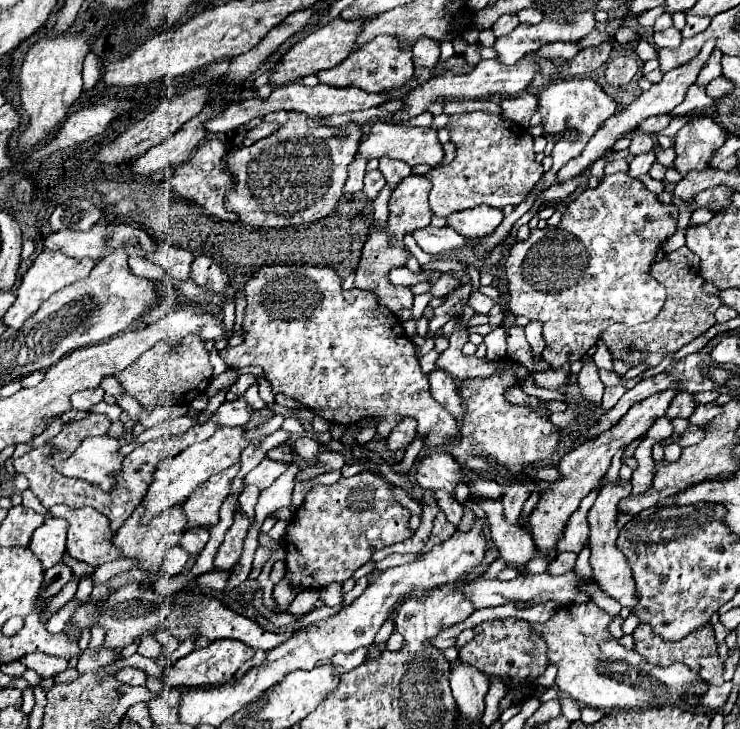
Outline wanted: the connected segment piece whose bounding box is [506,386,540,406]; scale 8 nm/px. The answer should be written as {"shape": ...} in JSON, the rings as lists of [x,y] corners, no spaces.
{"shape":[[[520,386],[510,388],[510,390],[506,392],[506,398],[508,398],[512,404],[532,404],[532,406],[534,406],[534,404],[540,404],[540,400],[538,400],[538,398],[524,394]]]}

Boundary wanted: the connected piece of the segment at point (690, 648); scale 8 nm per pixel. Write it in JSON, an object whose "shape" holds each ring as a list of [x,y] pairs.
{"shape":[[[640,624],[636,628],[636,632],[632,634],[636,640],[636,652],[642,654],[650,664],[658,664],[658,666],[670,666],[674,662],[682,662],[688,668],[692,668],[694,672],[700,674],[702,680],[714,684],[714,686],[722,686],[722,660],[718,656],[718,644],[714,638],[714,630],[710,624],[702,626],[698,632],[692,632],[690,636],[678,640],[678,642],[666,642],[660,636],[654,636],[654,630],[650,628],[650,624]]]}

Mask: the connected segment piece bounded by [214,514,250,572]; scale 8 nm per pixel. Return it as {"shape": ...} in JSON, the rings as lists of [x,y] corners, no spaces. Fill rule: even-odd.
{"shape":[[[236,514],[234,524],[226,532],[226,538],[218,548],[218,554],[216,554],[216,560],[214,560],[216,568],[226,570],[226,572],[232,572],[236,568],[240,554],[242,554],[242,544],[244,544],[248,528],[250,528],[248,518],[242,516],[242,514]]]}

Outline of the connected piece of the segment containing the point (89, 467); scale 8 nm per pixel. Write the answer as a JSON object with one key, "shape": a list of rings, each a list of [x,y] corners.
{"shape":[[[108,434],[84,438],[82,444],[66,460],[60,460],[54,470],[66,478],[82,478],[96,484],[102,492],[114,488],[114,476],[122,468],[124,456],[120,454],[120,440]]]}

